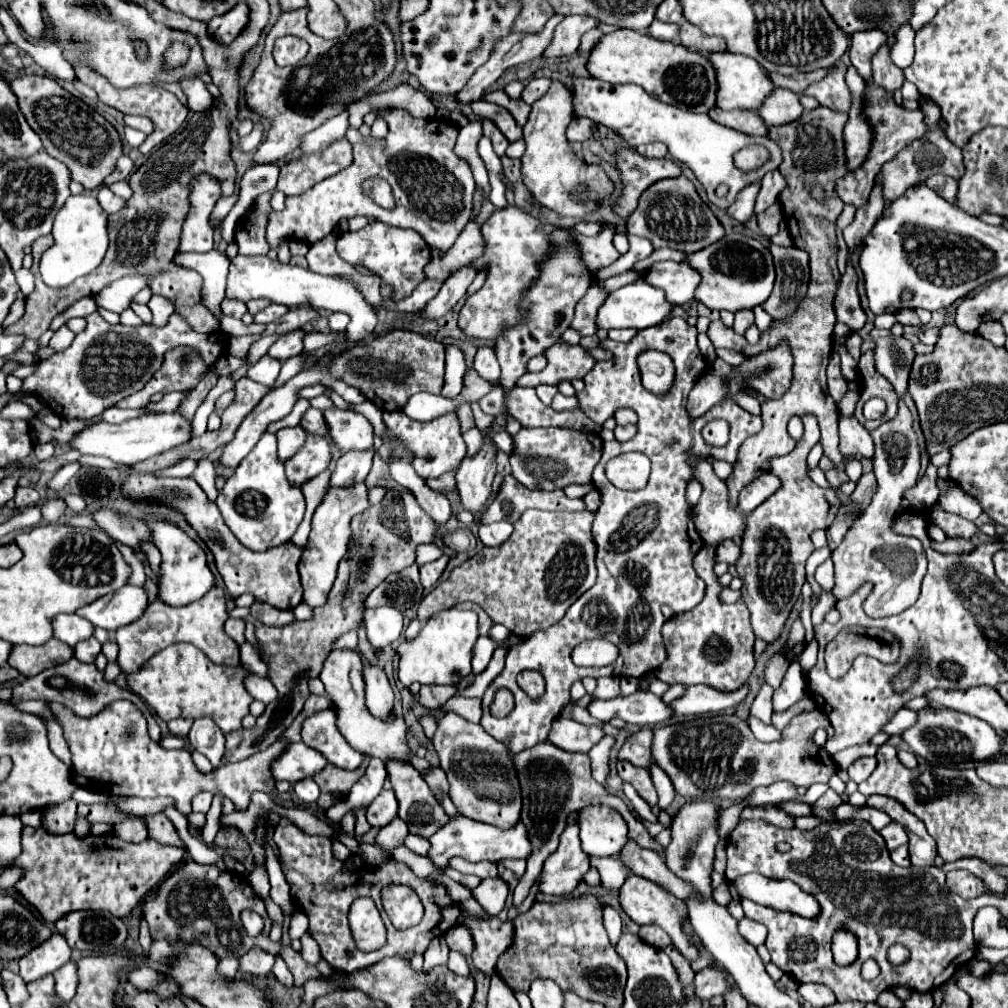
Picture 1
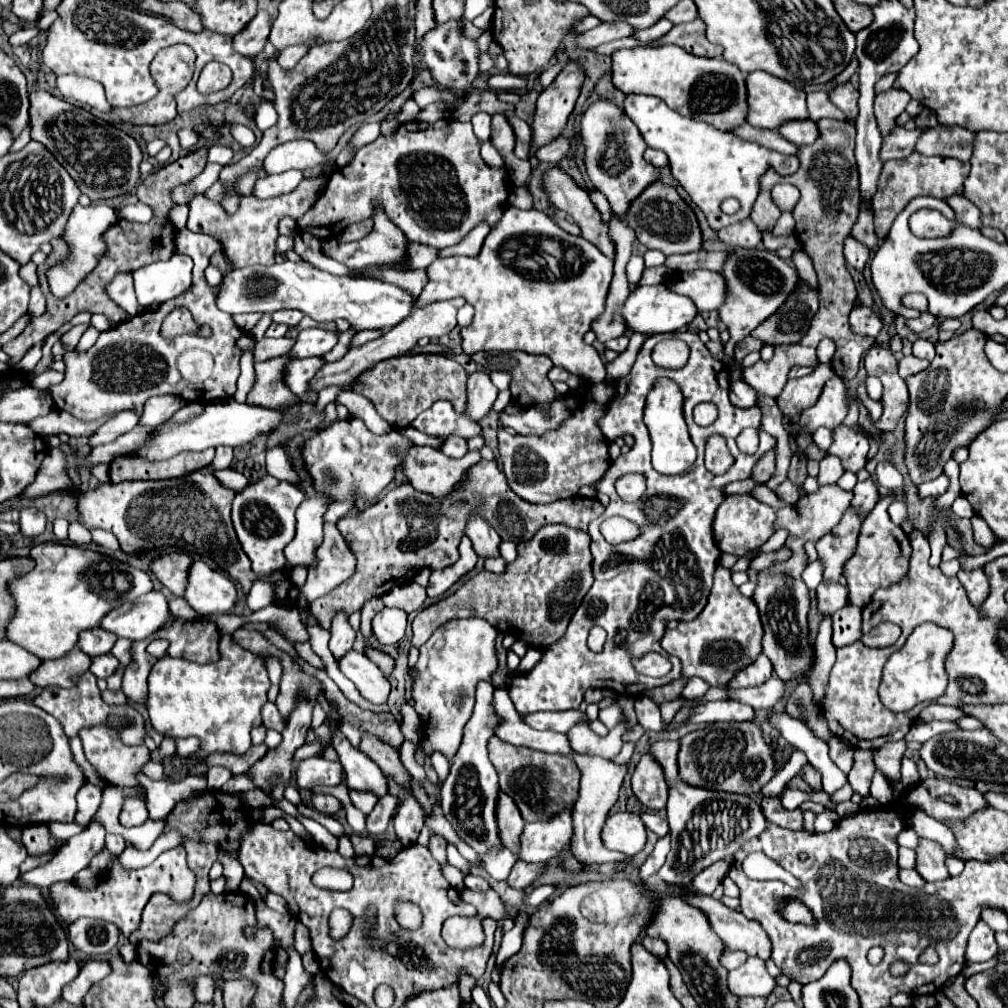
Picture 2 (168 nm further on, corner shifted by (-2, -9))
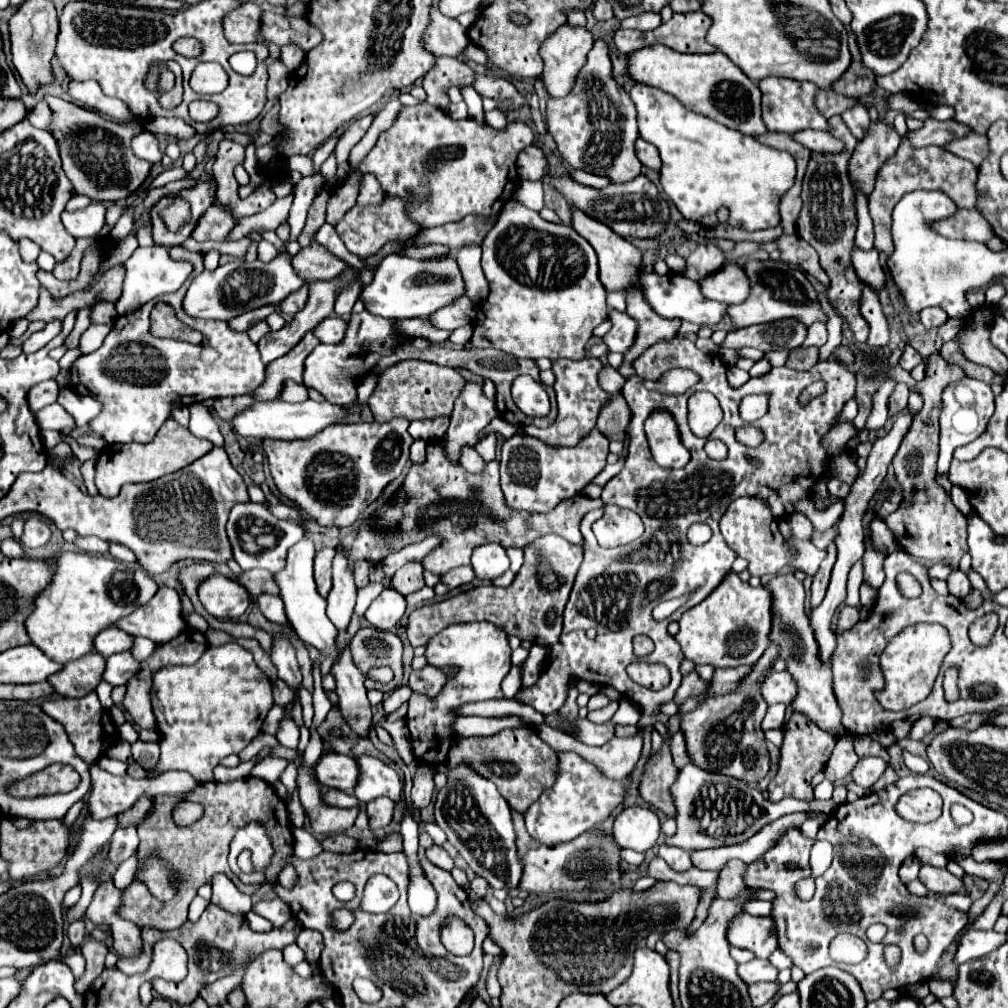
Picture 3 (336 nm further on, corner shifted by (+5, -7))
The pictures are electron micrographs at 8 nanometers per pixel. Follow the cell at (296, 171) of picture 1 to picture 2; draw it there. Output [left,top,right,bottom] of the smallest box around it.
[186,176,326,268]

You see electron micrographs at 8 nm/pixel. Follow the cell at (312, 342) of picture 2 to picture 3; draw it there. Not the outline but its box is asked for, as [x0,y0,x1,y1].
[315,318,347,344]

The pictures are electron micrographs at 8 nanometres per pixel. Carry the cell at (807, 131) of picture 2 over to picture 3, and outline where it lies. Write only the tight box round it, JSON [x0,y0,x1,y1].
[793,130,843,152]

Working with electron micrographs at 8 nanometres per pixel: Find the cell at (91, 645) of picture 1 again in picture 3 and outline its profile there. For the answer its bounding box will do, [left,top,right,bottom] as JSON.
[103,652,139,686]

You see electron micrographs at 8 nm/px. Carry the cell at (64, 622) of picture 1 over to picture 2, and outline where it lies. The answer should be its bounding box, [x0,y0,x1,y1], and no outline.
[78,626,118,656]

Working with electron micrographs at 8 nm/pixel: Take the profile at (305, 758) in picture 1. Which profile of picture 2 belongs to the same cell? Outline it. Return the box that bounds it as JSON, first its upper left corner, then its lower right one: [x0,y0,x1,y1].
[296,756,344,788]

